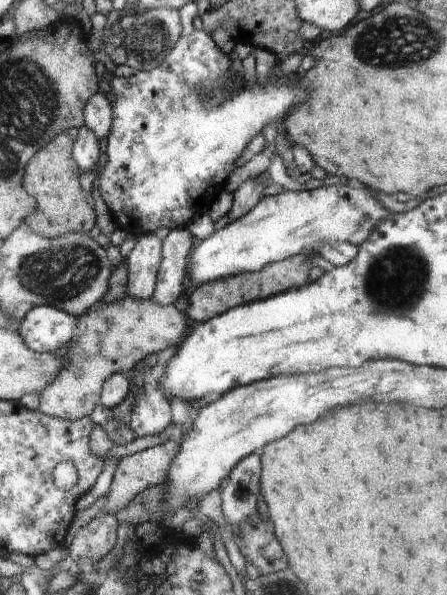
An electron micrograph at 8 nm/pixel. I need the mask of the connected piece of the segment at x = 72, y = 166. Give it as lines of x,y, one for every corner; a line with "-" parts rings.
69,134
60,135
52,144
49,144
36,158
32,159
29,174
25,180
26,190
37,198
39,210
31,218
29,224
37,234
55,239
67,237
72,233
89,233
95,226
95,212
89,208
92,196
86,193
81,186
81,174
78,163
74,158
76,142

